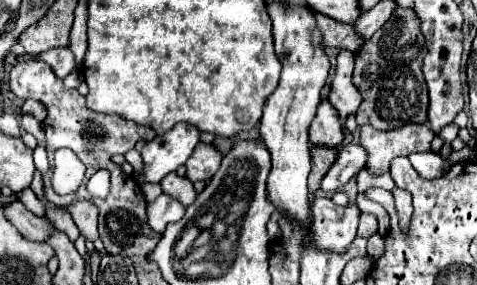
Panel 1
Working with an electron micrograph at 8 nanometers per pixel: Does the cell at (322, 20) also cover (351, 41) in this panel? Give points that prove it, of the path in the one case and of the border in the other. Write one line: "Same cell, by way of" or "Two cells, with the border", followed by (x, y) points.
Same cell, by way of (343, 43)

